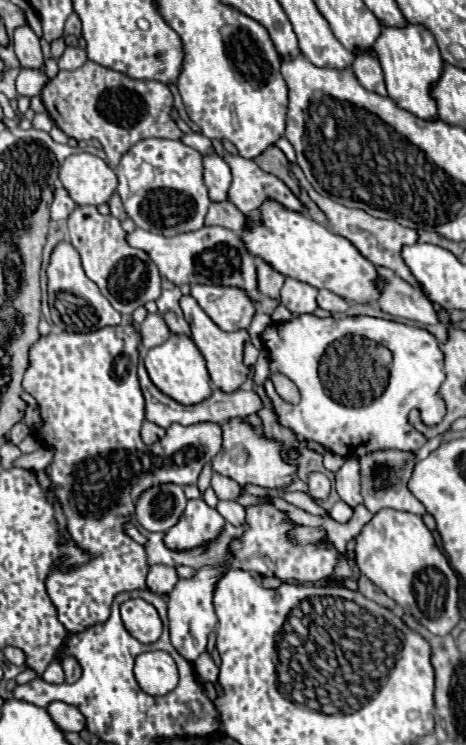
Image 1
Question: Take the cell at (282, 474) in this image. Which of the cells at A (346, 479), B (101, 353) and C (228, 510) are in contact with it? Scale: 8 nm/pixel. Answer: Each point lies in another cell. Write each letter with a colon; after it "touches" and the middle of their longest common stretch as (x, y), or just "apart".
A: apart
B: touches (221, 443)
C: apart

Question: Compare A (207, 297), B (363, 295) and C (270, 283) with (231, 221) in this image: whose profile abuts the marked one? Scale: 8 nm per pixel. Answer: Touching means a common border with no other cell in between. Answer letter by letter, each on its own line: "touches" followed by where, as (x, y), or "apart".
A: apart
B: touches (248, 228)
C: apart

